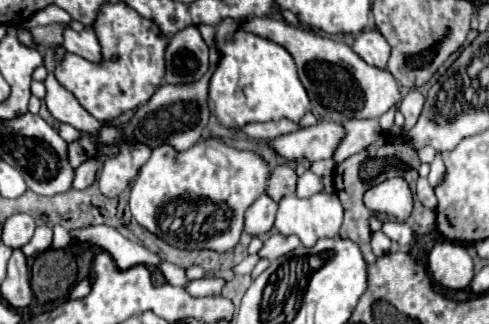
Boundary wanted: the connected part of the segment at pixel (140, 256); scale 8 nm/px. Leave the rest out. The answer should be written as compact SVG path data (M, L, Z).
M104 224L78 228L78 230L72 230L70 234L76 240L90 242L90 244L100 246L102 250L106 250L114 258L118 270L128 270L128 268L138 266L138 264L144 264L144 266L160 266L162 264L158 254L150 252L142 244L136 244L136 242L128 240L118 230L114 230L110 226L104 226Z

